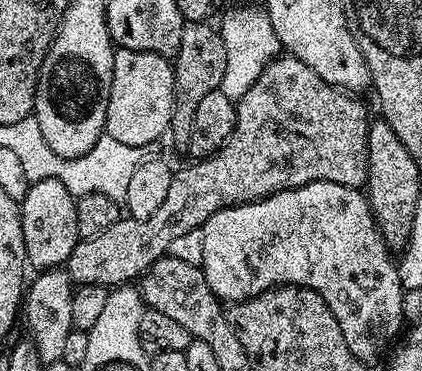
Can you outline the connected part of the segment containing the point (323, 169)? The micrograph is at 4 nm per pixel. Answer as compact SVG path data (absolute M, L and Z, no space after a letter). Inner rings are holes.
M274 58L265 65L259 80L247 88L242 98L236 99L237 115L229 139L209 157L190 161L190 166L182 170L173 170L171 188L167 188L167 200L163 200L163 208L159 208L155 216L147 220L122 216L115 224L111 224L111 228L99 232L99 236L80 239L75 244L75 252L71 252L65 262L64 269L77 286L124 286L144 274L148 266L166 257L171 240L192 230L200 230L208 218L215 216L215 212L226 210L229 206L255 202L259 198L294 190L312 182L334 182L352 190L361 190L369 180L367 136L371 115L357 98L360 97L356 93L327 84L327 80L311 72L311 68L307 68L307 64L298 58Z

